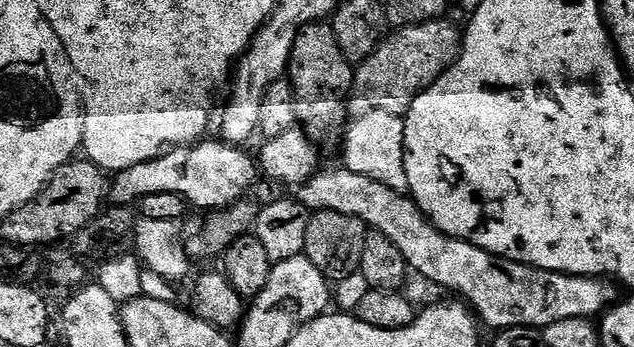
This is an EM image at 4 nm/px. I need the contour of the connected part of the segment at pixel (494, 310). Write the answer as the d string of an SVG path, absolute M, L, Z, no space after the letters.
M342 166L336 168L336 172L317 171L298 189L297 199L312 213L349 214L363 221L368 229L385 234L385 238L389 238L389 242L401 250L408 269L414 275L416 272L431 284L440 284L451 292L460 292L464 296L460 297L470 305L474 315L484 325L487 323L491 330L526 324L542 330L565 318L595 318L615 296L610 288L612 285L606 279L569 276L565 272L535 268L532 264L519 264L515 260L489 254L464 240L447 236L431 224L410 195L389 190L389 186L381 186L381 182L365 178L365 174L350 172Z

